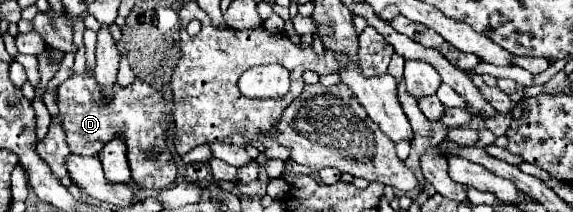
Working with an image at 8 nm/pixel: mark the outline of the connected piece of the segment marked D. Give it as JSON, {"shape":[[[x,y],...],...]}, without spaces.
{"shape":[[[72,71],[72,75],[64,83],[58,85],[56,101],[58,101],[58,117],[60,117],[62,129],[66,133],[66,143],[72,153],[100,155],[100,149],[104,149],[104,145],[108,141],[112,141],[114,137],[120,137],[126,141],[132,179],[140,189],[164,189],[174,183],[176,163],[168,149],[168,103],[152,85],[148,85],[146,81],[142,81],[138,77],[126,87],[116,83],[112,89],[112,99],[108,99],[100,93],[100,85],[96,85],[94,73],[84,71],[82,75],[78,75]]]}

